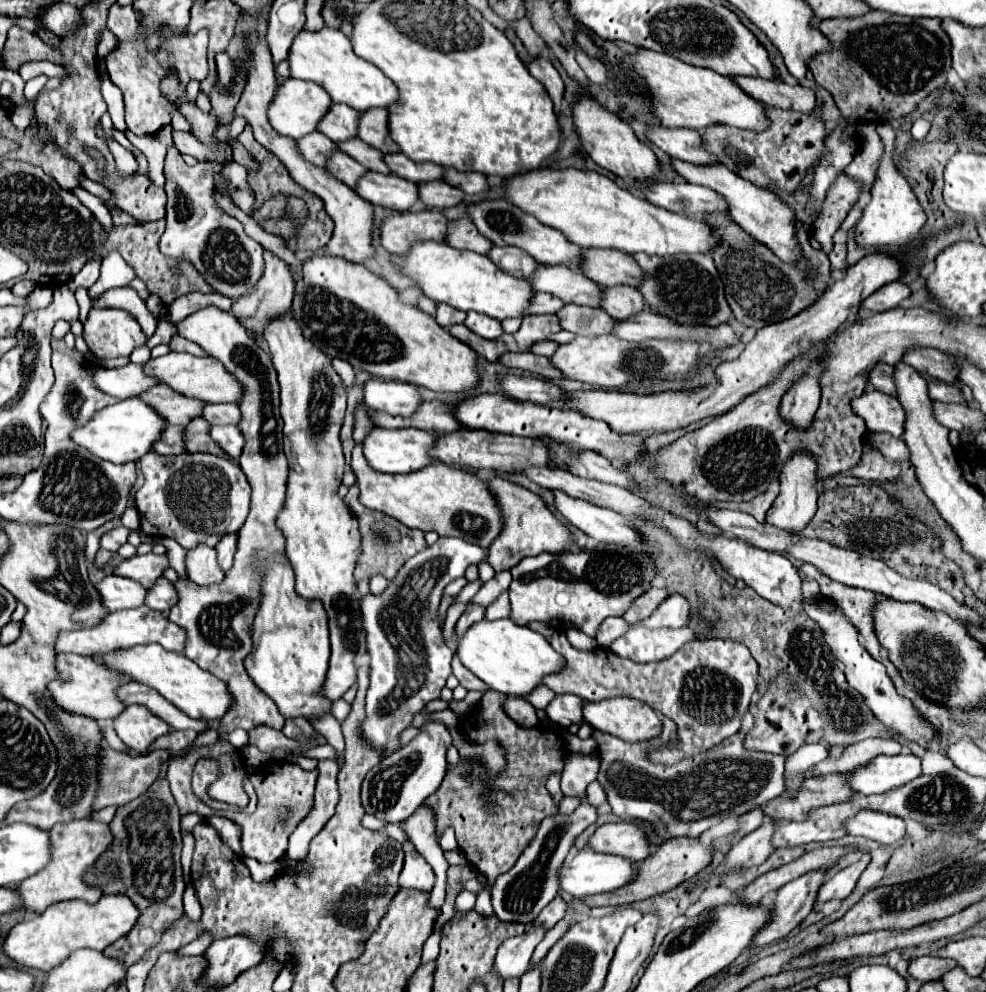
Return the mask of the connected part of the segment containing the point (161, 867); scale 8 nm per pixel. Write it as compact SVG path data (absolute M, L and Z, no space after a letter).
M164 778L156 780L144 796L138 796L136 800L118 808L110 828L112 828L114 844L90 868L90 872L86 874L86 880L88 882L98 880L96 866L116 864L118 878L106 876L104 884L100 884L102 890L106 894L120 892L128 896L142 910L142 916L138 918L132 932L120 938L118 942L114 942L110 948L106 948L106 956L114 956L122 960L126 966L130 966L138 962L148 948L158 944L162 932L184 914L182 910L184 880L182 880L182 864L180 864L180 852L182 852L180 812L168 788L168 780Z

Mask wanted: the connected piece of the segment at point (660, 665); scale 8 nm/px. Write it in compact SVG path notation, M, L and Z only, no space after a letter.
M554 632L550 638L552 648L566 658L566 668L562 672L556 672L554 676L546 676L544 684L554 690L556 694L576 694L586 702L600 702L608 698L618 698L618 696L628 696L636 698L640 702L646 702L650 708L658 710L660 714L668 716L676 726L678 726L678 746L674 748L658 748L652 750L650 760L660 762L660 764L674 764L682 760L684 756L692 756L694 752L704 752L722 740L730 738L740 730L740 722L748 710L748 704L752 700L752 694L756 692L756 676L758 676L758 664L752 658L750 650L734 640L722 640L722 638L702 638L684 644L678 652L674 652L670 658L664 658L660 662L650 662L650 664L636 664L632 660L616 656L610 648L598 646L596 650L584 652L574 648L564 632Z

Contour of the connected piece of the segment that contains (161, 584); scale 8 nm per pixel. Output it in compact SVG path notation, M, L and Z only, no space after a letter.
M160 578L150 590L148 590L148 596L146 596L146 606L148 608L156 608L160 612L166 612L170 610L178 600L178 594L176 594L176 588L170 580L166 578Z

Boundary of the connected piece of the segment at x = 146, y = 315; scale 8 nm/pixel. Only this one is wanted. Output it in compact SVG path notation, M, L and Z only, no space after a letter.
M126 286L126 288L116 288L116 290L110 290L106 292L102 298L94 300L92 306L108 306L108 308L122 308L126 312L130 312L138 324L142 326L144 334L146 336L152 336L154 330L156 330L156 324L158 320L148 312L144 300L136 294L134 288Z

